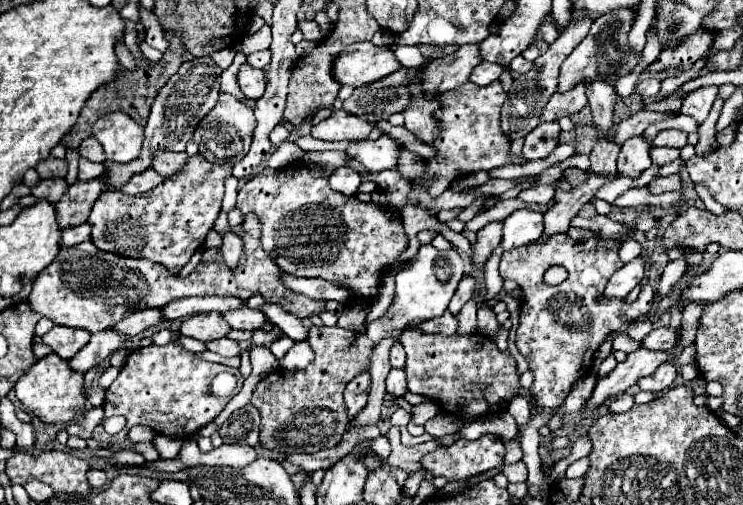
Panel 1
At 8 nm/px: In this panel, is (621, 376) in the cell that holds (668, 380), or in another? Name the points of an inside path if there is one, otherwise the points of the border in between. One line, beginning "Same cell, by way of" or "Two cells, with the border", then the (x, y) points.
Two cells, with the border (636, 384), (642, 377), (652, 375), (652, 373), (654, 373), (654, 371), (660, 365), (662, 365), (662, 363), (671, 360)

